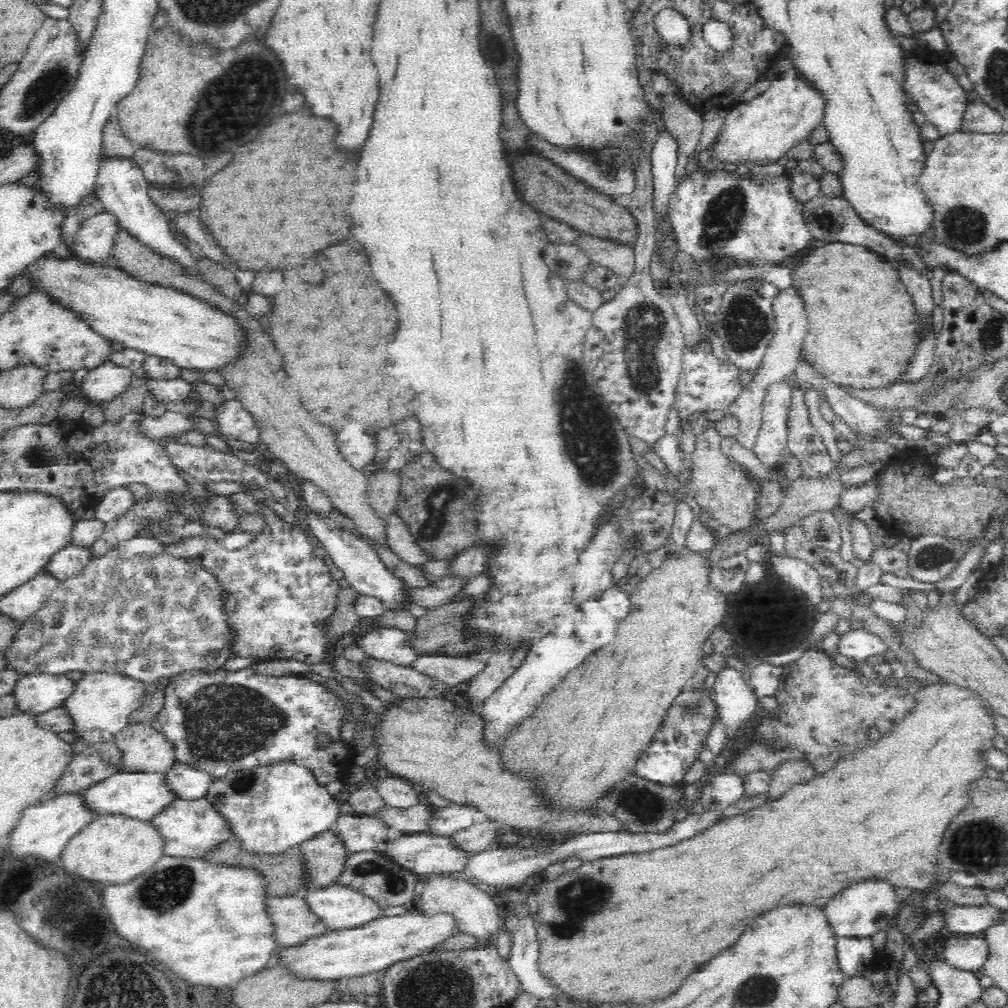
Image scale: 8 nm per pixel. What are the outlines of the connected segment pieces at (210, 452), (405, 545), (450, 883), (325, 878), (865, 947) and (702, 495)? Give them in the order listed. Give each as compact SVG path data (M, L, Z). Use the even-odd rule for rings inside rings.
M172 435L162 438L161 443L164 445L166 454L170 457L176 470L182 470L184 474L188 474L188 476L192 476L199 481L212 480L213 482L239 482L244 485L252 485L253 487L260 487L261 489L266 490L266 484L268 484L269 481L268 477L266 477L257 466L247 464L244 459L240 459L238 456L224 453L214 447L198 447L184 444L184 442L172 438Z
M394 510L387 516L388 521L388 543L390 550L402 560L416 566L422 566L426 562L434 561L435 558L422 549L412 537L410 527L404 523L400 513Z
M434 875L427 877L422 896L416 902L416 908L424 913L448 911L454 913L458 919L460 932L475 936L479 944L486 942L490 935L497 934L501 928L498 904L492 900L492 896L480 890L474 882L464 878L452 878L452 876Z
M332 829L317 834L312 840L306 840L297 850L306 857L311 889L336 883L342 876L346 858L350 855L344 839Z
M846 937L837 939L837 959L845 978L862 977L864 969L874 961L878 951L870 937Z
M708 422L702 434L695 440L691 452L689 488L703 513L728 526L733 532L743 532L755 526L758 490L751 484L740 464L732 464L728 455L720 447L722 435L716 429L717 422Z

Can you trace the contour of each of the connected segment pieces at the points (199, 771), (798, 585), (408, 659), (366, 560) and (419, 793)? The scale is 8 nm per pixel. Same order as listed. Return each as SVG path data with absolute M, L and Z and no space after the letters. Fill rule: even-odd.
M176 762L166 777L171 788L176 791L176 798L186 800L206 797L206 792L216 780L212 773L191 762Z
M770 552L768 557L775 572L786 584L800 590L806 596L810 606L819 606L823 597L820 585L822 577L810 564L806 564L804 560L777 556Z
M377 628L357 633L354 640L369 657L396 666L410 667L421 655L408 633L398 628Z
M296 483L294 484L294 489L300 499L300 502L303 503L302 507L304 507L304 509L308 509L308 523L310 523L310 527L312 527L312 534L314 538L320 541L320 548L323 551L324 557L330 564L334 564L334 566L342 570L343 578L347 580L349 586L354 587L354 589L356 589L356 591L358 591L361 595L377 598L383 604L385 610L408 612L408 614L412 614L412 616L416 619L420 618L420 616L424 616L424 614L428 614L428 610L430 608L426 607L426 605L412 603L412 595L410 595L412 594L412 591L410 591L410 586L406 585L406 581L402 580L402 577L396 576L394 571L386 567L377 550L375 550L370 543L366 543L366 539L363 539L358 533L342 531L341 528L336 526L336 524L334 524L334 522L332 522L329 518L318 518L317 516L314 516L313 512L311 512L311 510L309 510L309 508L307 508L305 503L301 500L299 486Z
M384 774L373 784L387 806L407 809L424 800L423 791L410 782Z

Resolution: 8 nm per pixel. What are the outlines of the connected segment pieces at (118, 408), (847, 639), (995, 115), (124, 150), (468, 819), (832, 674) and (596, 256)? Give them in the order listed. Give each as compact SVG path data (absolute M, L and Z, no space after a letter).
M143 366L136 369L132 373L131 383L124 389L124 392L104 405L106 422L117 423L122 416L130 412L142 412L149 379Z
M864 627L846 631L839 639L838 652L855 661L865 661L870 656L890 656L888 644Z
M978 96L966 108L960 130L964 132L981 132L1000 134L1004 126L1004 117L996 109L989 107Z
M116 111L106 120L103 130L101 158L115 158L116 160L133 160L138 151L136 141L126 137Z
M451 802L444 808L435 808L428 833L452 837L454 834L473 826L481 818L476 805Z
M822 649L804 650L798 660L784 664L783 677L774 697L780 701L778 716L765 711L760 714L758 726L752 730L750 739L746 740L747 745L736 752L726 773L743 777L754 772L770 773L786 760L810 760L816 772L826 772L836 764L836 758L842 756L842 752L858 748L858 744L866 740L868 728L864 726L872 726L876 718L884 718L891 722L902 720L915 703L913 695L907 689L882 685L878 679L865 677L858 670L839 666L832 658L828 658Z
M582 233L575 244L592 259L592 262L609 268L620 278L630 278L635 272L636 261L634 249L615 241L593 237Z

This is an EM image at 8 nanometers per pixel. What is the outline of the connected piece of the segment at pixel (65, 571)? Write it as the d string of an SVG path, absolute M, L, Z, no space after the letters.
M74 544L61 548L46 564L45 572L50 572L59 581L82 572L93 559L92 547L81 547Z

